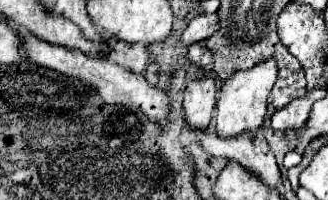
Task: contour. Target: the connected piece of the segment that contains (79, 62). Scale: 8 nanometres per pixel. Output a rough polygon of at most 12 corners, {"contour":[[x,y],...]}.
{"contour":[[20,33],[24,59],[86,81],[104,103],[164,123],[170,99],[144,75]]}

